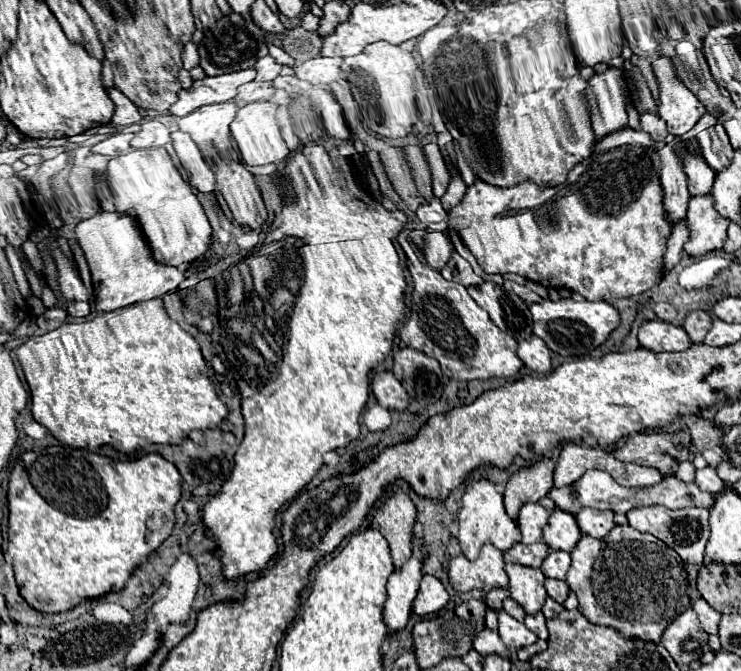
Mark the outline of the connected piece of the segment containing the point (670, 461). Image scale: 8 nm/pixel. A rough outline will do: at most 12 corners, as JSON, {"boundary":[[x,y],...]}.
{"boundary":[[687,430],[635,434],[613,456],[673,476],[689,460]]}

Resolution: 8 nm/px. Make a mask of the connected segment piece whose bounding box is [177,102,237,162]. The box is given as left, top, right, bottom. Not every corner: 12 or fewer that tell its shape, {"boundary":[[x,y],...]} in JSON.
{"boundary":[[233,102],[201,106],[179,118],[211,162],[211,150],[231,142],[229,124],[237,114]]}

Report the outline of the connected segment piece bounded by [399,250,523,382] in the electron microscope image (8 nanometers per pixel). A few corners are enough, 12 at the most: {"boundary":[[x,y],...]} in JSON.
{"boundary":[[407,250],[401,340],[447,378],[513,378],[523,362],[467,288]]}

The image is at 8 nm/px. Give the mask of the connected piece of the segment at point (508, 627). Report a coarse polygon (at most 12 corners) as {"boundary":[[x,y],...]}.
{"boundary":[[499,612],[499,636],[509,648],[535,644],[519,620]]}

